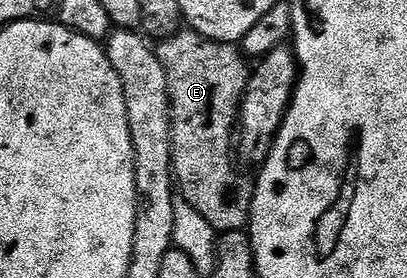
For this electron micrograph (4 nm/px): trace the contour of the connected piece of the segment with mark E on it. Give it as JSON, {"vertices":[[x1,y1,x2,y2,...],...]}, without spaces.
{"vertices":[[190,27,180,28,179,32,171,37,162,38,158,42,157,52,161,59,161,67,165,67,165,79,167,80,167,90,169,91,169,107,171,108,171,167,174,184,177,186,178,192,179,189,183,192,180,193,182,200,188,201,205,219,209,219,211,226,219,233,228,233,234,229,243,229,249,221,249,209,244,202,242,205,237,198,231,197,231,188,235,185,236,165,236,162,233,160,233,130,237,125,237,106,247,86,249,76,248,58,238,44,229,41,208,41,206,37,202,37,200,33,195,32]]}

